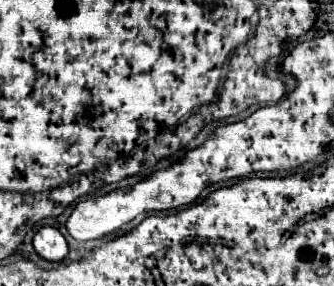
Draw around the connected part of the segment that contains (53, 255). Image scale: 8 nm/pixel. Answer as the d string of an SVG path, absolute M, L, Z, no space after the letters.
M41 227L33 237L33 247L47 261L61 261L69 251L65 237L55 227Z

